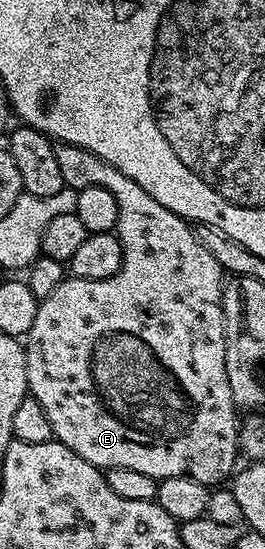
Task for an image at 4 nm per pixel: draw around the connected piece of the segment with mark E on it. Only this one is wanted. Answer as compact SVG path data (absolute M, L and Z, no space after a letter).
M58 142L55 145L55 160L59 164L59 173L63 175L66 187L102 186L107 188L107 192L111 192L111 196L115 196L115 204L119 204L119 220L115 233L121 242L121 267L115 272L115 276L107 276L103 280L83 280L67 276L61 281L59 288L51 292L51 296L38 301L35 324L31 324L23 339L28 393L43 408L53 429L53 438L71 448L71 452L83 456L83 460L87 460L92 466L132 468L134 472L143 472L158 480L185 474L210 488L220 487L224 483L221 481L225 477L228 479L238 465L237 414L239 415L239 408L231 396L231 384L227 384L225 322L221 307L223 271L220 264L215 260L215 256L211 256L211 252L207 252L196 229L190 223L171 212L171 208L163 208L163 204L159 204L155 196L143 192L143 188L139 188L139 184L135 184L131 176L123 176L119 168L107 164L107 160L95 156L95 152L87 152L87 148L79 148L75 144Z

